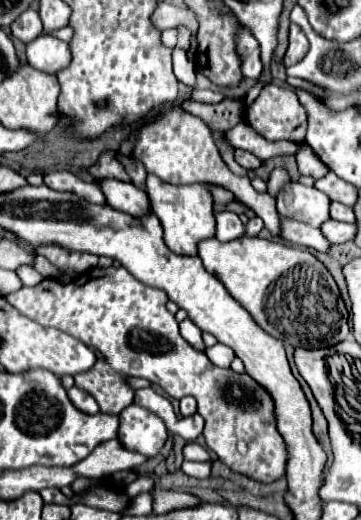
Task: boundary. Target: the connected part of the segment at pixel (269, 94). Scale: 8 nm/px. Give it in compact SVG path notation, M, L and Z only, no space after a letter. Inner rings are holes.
M268 83L260 95L252 101L250 107L246 107L244 121L264 139L268 141L292 141L300 143L306 137L306 109L296 99L296 93L292 87L276 87L274 83Z

